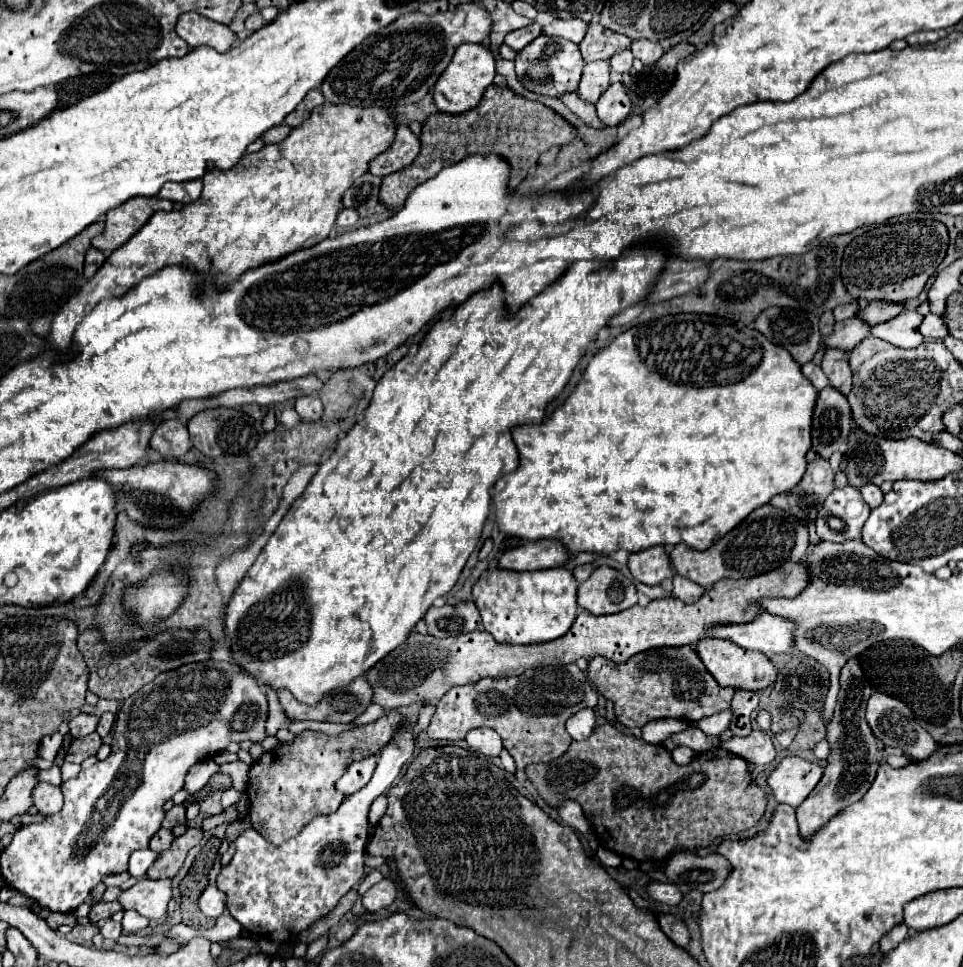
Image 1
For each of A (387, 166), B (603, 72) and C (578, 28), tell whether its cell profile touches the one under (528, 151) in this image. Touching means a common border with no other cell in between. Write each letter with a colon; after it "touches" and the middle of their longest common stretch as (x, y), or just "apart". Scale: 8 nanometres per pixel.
A: touches (411, 163)
B: apart
C: apart

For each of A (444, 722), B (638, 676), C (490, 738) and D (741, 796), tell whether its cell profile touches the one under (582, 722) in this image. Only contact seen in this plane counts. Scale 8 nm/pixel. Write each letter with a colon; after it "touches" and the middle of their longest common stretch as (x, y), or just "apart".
A: touches (570, 716)
B: apart
C: apart
D: touches (586, 738)

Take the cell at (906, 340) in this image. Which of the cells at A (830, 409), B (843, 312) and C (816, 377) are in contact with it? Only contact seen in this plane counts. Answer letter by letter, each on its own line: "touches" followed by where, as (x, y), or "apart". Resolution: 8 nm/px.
A: apart
B: apart
C: apart

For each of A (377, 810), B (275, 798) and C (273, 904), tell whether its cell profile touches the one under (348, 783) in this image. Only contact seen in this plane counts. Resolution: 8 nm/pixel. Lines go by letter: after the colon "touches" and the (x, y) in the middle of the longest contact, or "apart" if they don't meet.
A: apart
B: touches (353, 761)
C: touches (369, 779)

